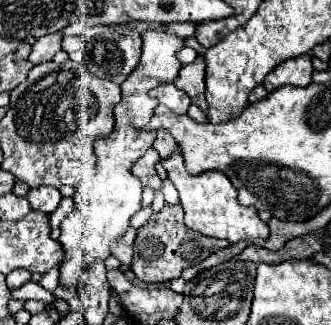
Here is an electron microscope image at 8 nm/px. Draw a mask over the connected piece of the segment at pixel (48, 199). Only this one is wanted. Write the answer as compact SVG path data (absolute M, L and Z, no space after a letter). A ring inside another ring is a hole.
M35 187L29 189L27 193L27 201L31 203L31 209L35 211L43 211L43 213L53 213L61 201L61 193L55 187Z

